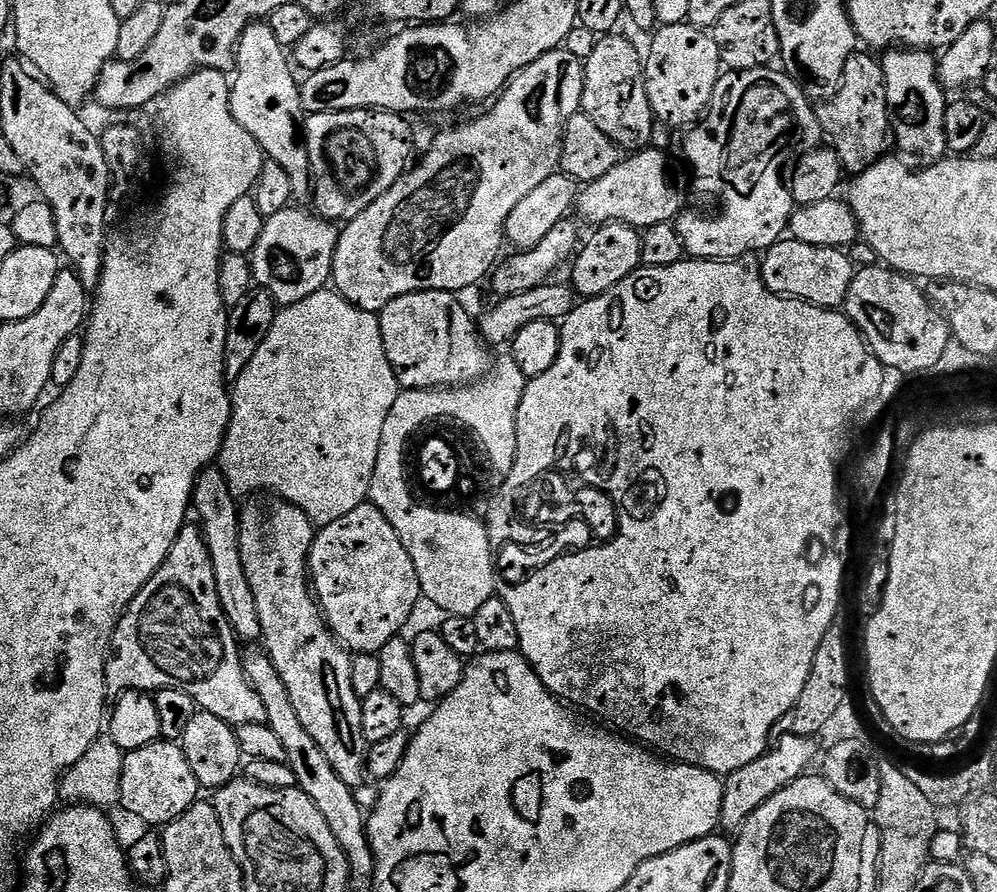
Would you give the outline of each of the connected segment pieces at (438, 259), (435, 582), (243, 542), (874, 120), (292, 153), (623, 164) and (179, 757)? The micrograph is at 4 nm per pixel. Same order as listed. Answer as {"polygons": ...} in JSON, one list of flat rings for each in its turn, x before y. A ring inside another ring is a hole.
{"polygons":[[[565,50,547,52,542,54,542,58,538,58,533,64,517,72,508,81,503,91,495,97,494,103,491,105,493,108,485,116,480,116,477,120,470,121,469,124,460,124,457,128,450,129,449,132,438,133,436,141,429,146,428,153,420,161,417,159,405,171,404,175,398,178,398,182,394,182,394,186,390,186,390,190,386,190,386,194,382,194,382,198,378,198,370,206,366,206,366,210,362,210,362,214,358,214,358,218,347,221,339,229,331,278,335,291,354,306,367,312,379,314,386,305,394,302,394,298,402,298,402,294,429,292,430,290,460,294,463,293,463,288,474,287,483,276,485,279,501,259,500,247,505,247,506,244,504,227,510,218,510,213,514,211,514,206,518,206,518,202,522,202,522,198,526,198,526,194,530,194,530,190,535,190,541,182,546,182,546,178,557,175,560,167,560,143,564,137,564,127,568,119,580,111,583,89,584,65,582,61]],[[511,358,497,359,488,375,471,386,410,388,401,391,394,406,390,406,390,414,386,414,386,426,382,426,382,442,378,446,378,462,374,466,374,478,370,482,368,500,378,510,382,510,382,514,386,514,386,522,390,522,398,538,402,538,402,546,406,546,406,554,410,554,410,562,414,562,414,570,418,570,418,582,423,599,429,600,434,607,441,608,441,613,471,617,491,596,496,595,494,549,488,541,488,529,483,519,475,520,471,514,440,516,440,512,424,512,424,508,416,508,416,504,408,500,408,492,404,492,404,479,400,476,400,448,403,448,404,438,408,432,412,432,412,428,416,428,420,420,428,420,428,416,451,414,460,416,460,420,468,420,468,424,474,425,476,432,480,432,484,444,487,444,487,453,492,453,496,467,509,472,514,466,518,446,516,419,525,383,526,377,522,374,522,370,518,370,518,362,514,362]],[[256,494,243,501,239,509,240,514,240,553,242,554,242,566,246,566,246,582,250,582,250,590,254,590,254,602,260,602,258,605,258,622,262,622,262,647,268,653,268,657,274,662,274,670,282,674,282,682,286,682,286,691,290,694,290,702,294,702,294,710,298,714,298,719,302,721,302,726,310,733,310,738,318,742,318,747,322,749,322,754,326,754,330,766,338,773,338,778,346,782,353,790,354,798,358,806,365,810,371,810,376,807,376,800,380,797,380,788,375,783,370,782,368,774,368,749,369,744,362,734,362,706,361,697,354,694,354,686,350,686,350,662,352,656,349,649,337,640,336,635,328,629,328,624,324,621,324,614,320,611,320,605,316,603,313,593,310,591,310,577,308,574,308,551,312,549,312,539,315,538,317,529,312,520,298,506,294,506,288,500,283,500,280,496,271,494]],[[857,50,852,53,846,62,846,70,842,74,840,89,832,95,831,100,823,101,816,108,816,117,820,123,821,133,828,136,836,151,840,155,840,161,849,173,859,174,881,159,890,148,890,129,888,126,888,107,886,106,886,86,884,85,884,65,879,59,876,60,867,51]],[[268,23,249,24,242,34,240,45,236,47,234,83,230,88,228,105,238,126,242,126,242,130,246,130,246,134,258,142,265,157,278,162,278,166,286,170,293,197,300,198,307,192,309,195,314,185,308,146,302,135,302,121,306,113,295,75,297,73,290,63,289,53,280,45,278,38,274,38,274,30,270,30]],[[649,146,625,155,618,166,610,170,610,174,605,174,592,184,583,185,576,197,574,212,581,221,589,220,592,226,617,223,643,230,650,226,673,223,685,204,685,197,680,197,679,190,668,177,667,158,656,146]],[[156,740,150,746,142,746,142,750,134,750,127,753,122,766,122,778,120,779,119,807,124,807,132,816,137,816,144,826,167,826,178,819,186,810,190,810,192,804,197,803,198,794,202,789,199,782,194,778,194,770,190,770,190,762,186,762,186,754,179,743,165,740]]]}

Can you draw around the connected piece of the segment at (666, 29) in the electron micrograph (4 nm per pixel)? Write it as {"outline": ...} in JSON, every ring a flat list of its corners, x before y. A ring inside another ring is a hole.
{"outline":[[687,22,663,25,652,38,648,52,646,48,643,65,644,85,650,98,653,117,664,124,691,125,699,121,708,103,712,101,716,84,722,75,720,55,714,38,705,29,695,28]]}

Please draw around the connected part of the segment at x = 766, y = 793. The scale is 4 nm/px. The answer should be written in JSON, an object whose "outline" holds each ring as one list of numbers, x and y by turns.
{"outline":[[783,736,781,740,775,741,767,752,763,752,761,756,754,758,754,762,750,762,750,766,742,766,742,770,730,773,724,780,720,828,738,830,750,818,750,814,754,810,758,810,758,806,762,806,762,802,766,802,774,794,778,794,778,790,782,790,787,784,798,779,799,776,805,775,811,769,808,767,811,766,812,759,816,756,816,743,817,741,810,736]]}

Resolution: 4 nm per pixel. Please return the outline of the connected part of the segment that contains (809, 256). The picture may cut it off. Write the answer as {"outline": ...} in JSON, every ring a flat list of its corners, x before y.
{"outline":[[782,238,763,253,760,272,764,276,764,284,775,296,805,300,819,308,836,310,847,301,852,279,858,271,848,254,839,248,810,246,806,242]]}

